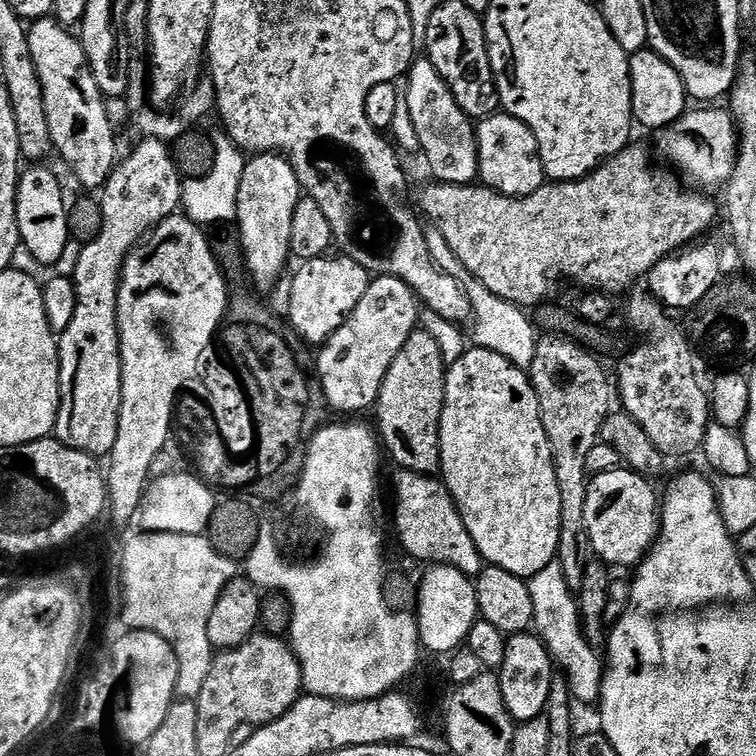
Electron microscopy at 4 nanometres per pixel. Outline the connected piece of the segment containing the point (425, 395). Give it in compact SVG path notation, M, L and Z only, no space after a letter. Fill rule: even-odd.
M417 330L406 338L406 346L398 350L398 358L390 362L390 370L380 387L380 396L376 399L374 413L376 412L376 424L379 439L383 447L397 460L401 469L432 474L440 467L440 419L442 418L442 406L444 405L444 377L446 368L416 368L414 364L422 364L422 348L434 348L433 338L423 330Z

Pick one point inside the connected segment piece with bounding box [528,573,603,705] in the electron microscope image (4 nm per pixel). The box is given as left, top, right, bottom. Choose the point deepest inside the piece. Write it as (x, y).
(559, 625)

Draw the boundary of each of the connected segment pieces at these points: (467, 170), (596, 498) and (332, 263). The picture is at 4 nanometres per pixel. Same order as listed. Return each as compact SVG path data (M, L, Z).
M427 58L417 59L408 69L406 79L409 82L410 117L418 134L419 151L432 171L431 179L441 184L471 185L480 175L480 146L474 120L463 112L450 86Z
M618 468L611 471L599 471L591 477L586 494L583 514L589 547L610 566L639 565L651 551L659 535L659 503L650 495L649 482L636 472Z
M344 254L338 256L337 260L321 258L303 261L288 292L287 319L301 339L312 346L323 345L345 324L358 302L362 302L362 294L366 294L370 283L367 269Z

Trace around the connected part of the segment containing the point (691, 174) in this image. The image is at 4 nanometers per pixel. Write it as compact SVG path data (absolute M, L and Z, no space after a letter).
M700 106L697 112L685 111L680 119L659 133L660 141L656 148L660 156L689 185L700 190L708 188L723 189L733 179L732 171L736 166L738 129L732 113L720 106Z

